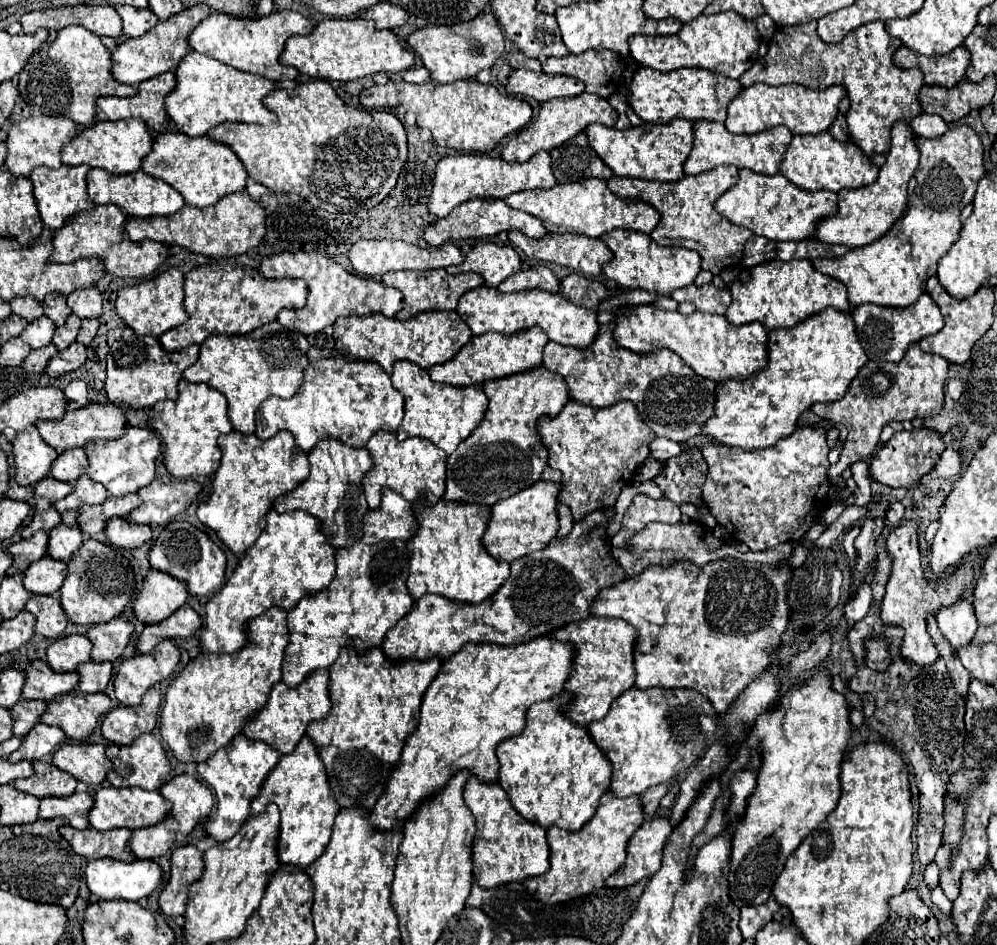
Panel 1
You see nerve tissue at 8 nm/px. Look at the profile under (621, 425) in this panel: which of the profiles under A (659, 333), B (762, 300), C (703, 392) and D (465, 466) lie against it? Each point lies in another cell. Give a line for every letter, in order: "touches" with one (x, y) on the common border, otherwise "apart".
A: apart
B: apart
C: touches (615, 403)
D: touches (539, 433)

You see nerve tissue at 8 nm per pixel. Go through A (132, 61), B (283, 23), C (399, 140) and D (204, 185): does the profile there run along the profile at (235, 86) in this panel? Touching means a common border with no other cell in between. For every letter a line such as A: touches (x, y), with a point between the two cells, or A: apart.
A: touches (182, 59)
B: touches (234, 67)
C: touches (252, 122)
D: touches (191, 136)

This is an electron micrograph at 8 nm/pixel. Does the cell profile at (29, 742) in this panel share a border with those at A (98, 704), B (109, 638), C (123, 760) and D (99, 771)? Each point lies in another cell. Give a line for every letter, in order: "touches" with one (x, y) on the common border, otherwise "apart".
A: touches (57, 726)
B: apart
C: apart
D: touches (58, 748)

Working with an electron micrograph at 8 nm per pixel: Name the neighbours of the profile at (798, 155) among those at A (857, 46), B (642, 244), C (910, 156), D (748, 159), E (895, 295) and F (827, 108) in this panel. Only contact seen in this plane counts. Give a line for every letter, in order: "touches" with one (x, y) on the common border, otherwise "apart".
A: touches (860, 149)
B: apart
C: touches (861, 185)
D: touches (784, 153)
E: apart
F: touches (810, 133)

